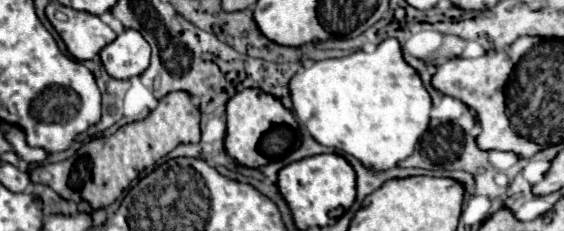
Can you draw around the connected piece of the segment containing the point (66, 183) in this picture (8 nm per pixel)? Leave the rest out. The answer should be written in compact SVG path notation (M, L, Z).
M184 90L170 92L164 96L158 106L148 114L148 118L140 122L126 124L118 128L112 136L100 136L82 144L82 156L68 158L56 164L46 164L34 170L34 174L42 176L52 190L56 190L66 200L88 200L92 208L102 208L112 204L138 174L150 166L154 166L160 158L172 152L178 144L200 142L200 110L192 104L192 98Z

